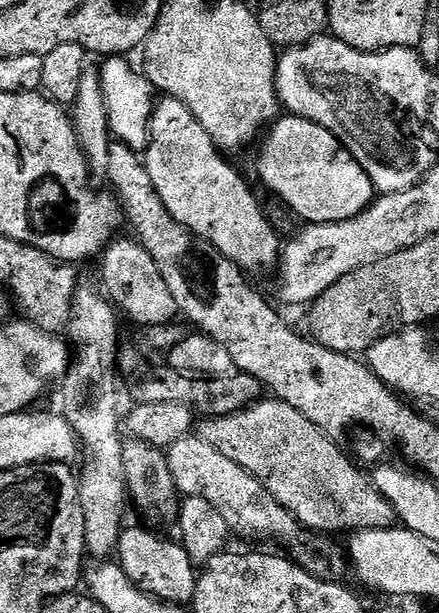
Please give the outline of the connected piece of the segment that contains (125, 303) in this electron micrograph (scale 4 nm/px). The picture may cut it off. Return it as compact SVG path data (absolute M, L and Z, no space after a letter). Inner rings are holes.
M114 237L99 258L102 282L100 285L104 293L110 303L116 309L118 306L137 326L152 328L170 325L174 321L173 317L178 317L179 311L175 304L175 296L171 296L170 290L167 289L151 252L147 252L147 248L143 248L136 237L121 237Z

